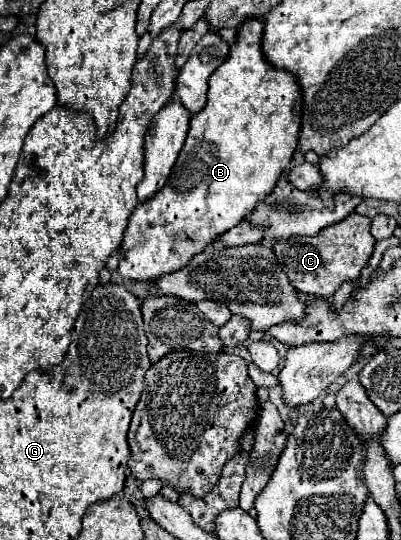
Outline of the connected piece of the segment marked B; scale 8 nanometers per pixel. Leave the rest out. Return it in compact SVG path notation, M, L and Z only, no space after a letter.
M248 18L246 22L240 24L238 34L236 34L236 42L230 46L230 54L228 58L222 62L220 68L214 70L214 74L208 80L208 104L204 106L204 110L200 110L198 114L192 116L190 120L190 130L186 136L186 144L174 164L174 170L170 174L170 180L166 182L166 186L150 200L142 202L136 206L136 210L130 216L130 224L128 230L124 234L124 242L122 242L122 250L120 250L120 266L118 272L122 278L130 278L130 280L140 280L140 282L148 282L154 278L160 278L166 272L174 272L180 270L182 266L188 264L188 260L194 254L200 254L214 238L218 238L220 234L224 234L226 230L230 230L232 226L240 224L244 220L244 216L250 214L250 210L254 208L254 204L258 200L262 200L266 194L272 192L272 188L276 186L278 176L286 170L286 166L292 160L292 154L298 146L298 138L300 138L300 114L302 114L302 90L300 90L300 82L296 82L296 78L292 78L292 74L288 74L288 70L280 70L276 66L272 66L264 54L262 54L262 38L264 38L264 20L262 18Z

